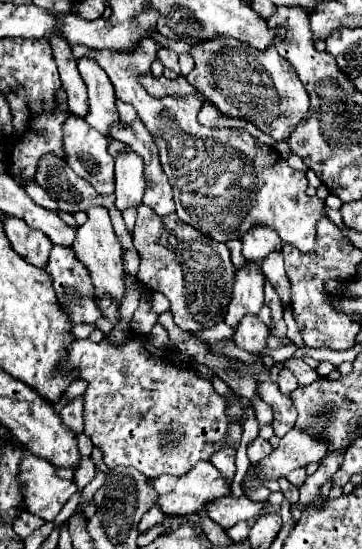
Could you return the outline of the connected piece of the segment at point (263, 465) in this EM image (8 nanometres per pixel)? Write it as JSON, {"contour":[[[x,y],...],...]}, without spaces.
{"contour":[[[291,430],[281,438],[281,446],[277,446],[271,456],[263,458],[257,464],[251,464],[249,472],[243,478],[245,490],[255,490],[267,480],[279,480],[285,478],[295,468],[307,466],[311,462],[319,462],[323,454],[327,452],[327,446],[319,440],[311,440],[311,436]]]}

